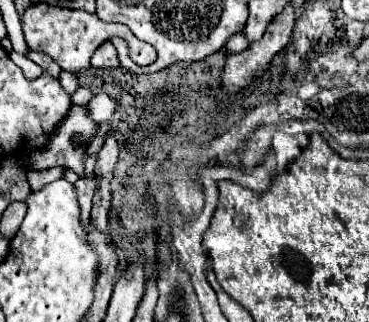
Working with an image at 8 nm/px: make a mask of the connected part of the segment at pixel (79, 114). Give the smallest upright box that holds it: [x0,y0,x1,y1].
[28,105,98,177]

